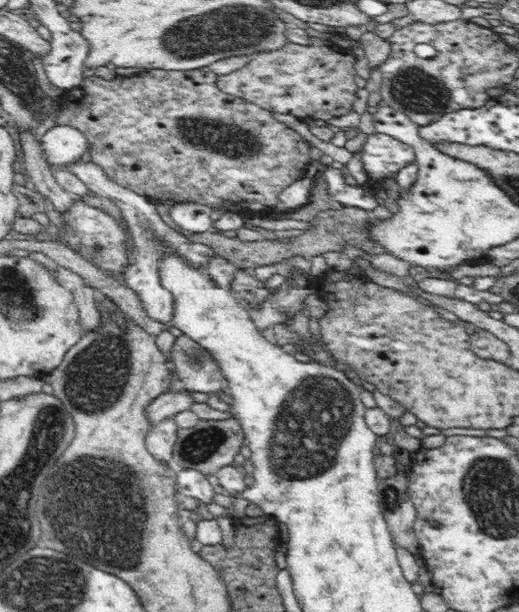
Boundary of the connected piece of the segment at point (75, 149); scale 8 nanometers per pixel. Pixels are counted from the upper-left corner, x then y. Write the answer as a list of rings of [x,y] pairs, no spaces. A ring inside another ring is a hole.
[[[56,125],[43,134],[41,144],[48,163],[57,168],[64,168],[67,164],[77,162],[90,142],[79,130],[66,125]]]

